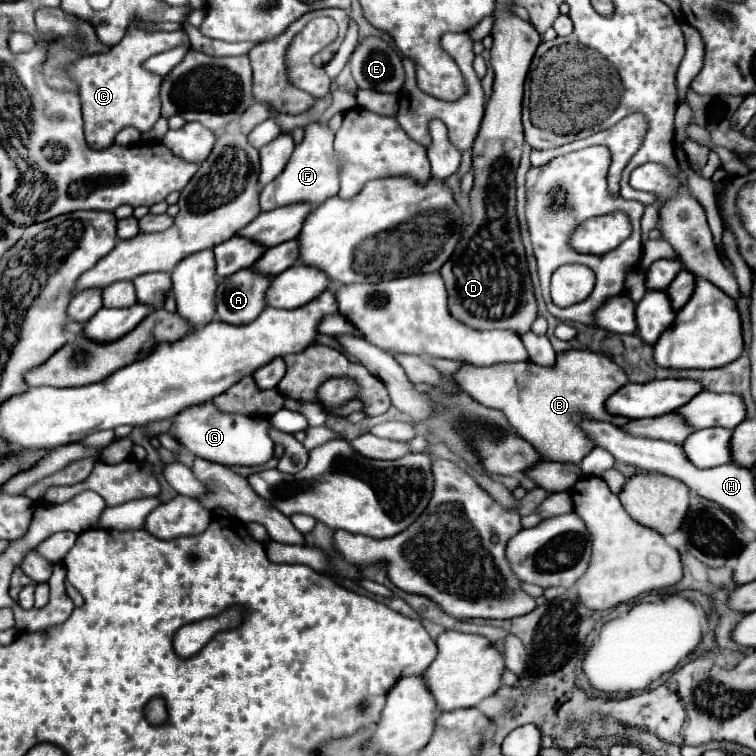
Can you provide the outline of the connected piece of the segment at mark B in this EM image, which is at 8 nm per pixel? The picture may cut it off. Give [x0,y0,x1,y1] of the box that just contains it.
[454,352,630,464]

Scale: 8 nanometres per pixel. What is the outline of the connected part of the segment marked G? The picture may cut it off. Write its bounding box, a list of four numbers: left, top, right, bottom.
[170,402,272,466]

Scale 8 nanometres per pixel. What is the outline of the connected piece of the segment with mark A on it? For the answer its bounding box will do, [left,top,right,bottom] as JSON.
[216,268,272,324]

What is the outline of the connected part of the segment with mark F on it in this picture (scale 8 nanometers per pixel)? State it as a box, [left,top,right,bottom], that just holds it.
[260,122,340,212]

